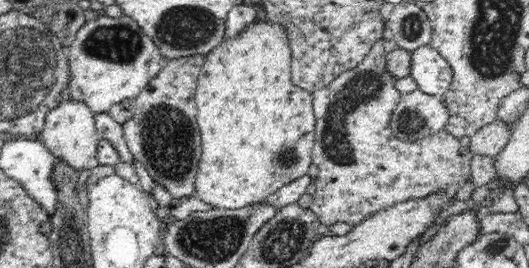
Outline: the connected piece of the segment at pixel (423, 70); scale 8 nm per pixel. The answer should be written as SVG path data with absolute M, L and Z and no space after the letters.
M424 45L412 52L410 77L416 81L418 90L430 96L443 97L450 89L453 72L436 49Z

